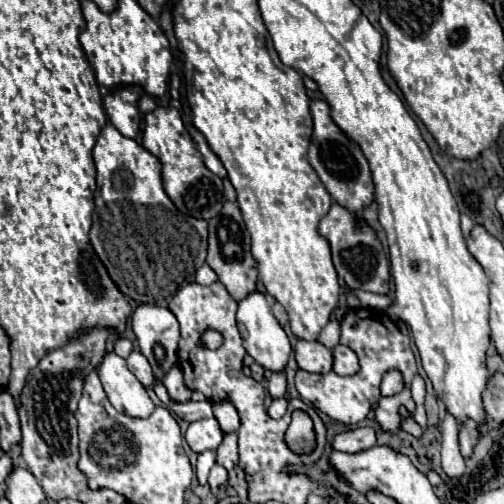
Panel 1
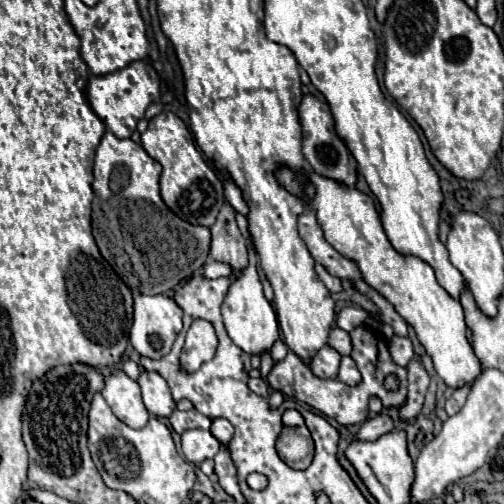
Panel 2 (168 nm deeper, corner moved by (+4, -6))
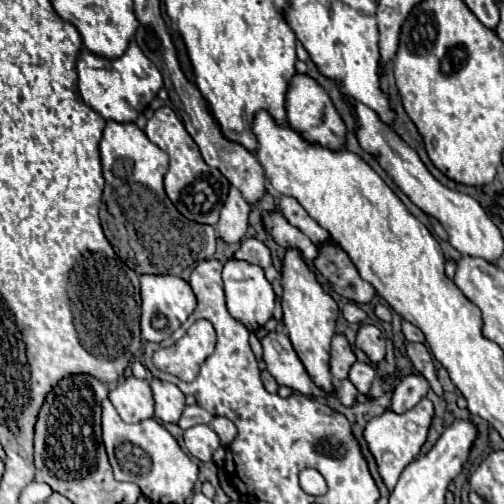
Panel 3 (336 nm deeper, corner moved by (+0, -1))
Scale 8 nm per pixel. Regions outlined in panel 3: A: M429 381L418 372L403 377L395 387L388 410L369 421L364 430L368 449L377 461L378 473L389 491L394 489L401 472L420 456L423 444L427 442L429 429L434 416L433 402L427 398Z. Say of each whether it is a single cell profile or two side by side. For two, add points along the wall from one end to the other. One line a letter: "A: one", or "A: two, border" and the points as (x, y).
A: two, border (425, 397), (423, 396), (412, 407), (403, 412), (395, 412), (392, 409), (388, 410)

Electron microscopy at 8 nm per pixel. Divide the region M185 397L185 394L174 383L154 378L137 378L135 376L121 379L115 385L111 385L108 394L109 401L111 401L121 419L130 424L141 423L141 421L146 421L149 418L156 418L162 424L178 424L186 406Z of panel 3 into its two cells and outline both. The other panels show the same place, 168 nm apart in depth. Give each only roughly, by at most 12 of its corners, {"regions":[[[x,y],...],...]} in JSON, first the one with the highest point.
{"regions":[[[149,379],[111,385],[108,399],[125,423],[154,418]],[[154,378],[154,418],[178,424],[185,394],[174,383]]]}

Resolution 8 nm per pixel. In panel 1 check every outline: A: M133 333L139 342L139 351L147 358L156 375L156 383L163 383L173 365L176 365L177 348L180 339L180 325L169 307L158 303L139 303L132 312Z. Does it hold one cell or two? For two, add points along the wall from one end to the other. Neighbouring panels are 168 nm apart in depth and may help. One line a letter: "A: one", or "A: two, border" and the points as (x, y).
A: one

